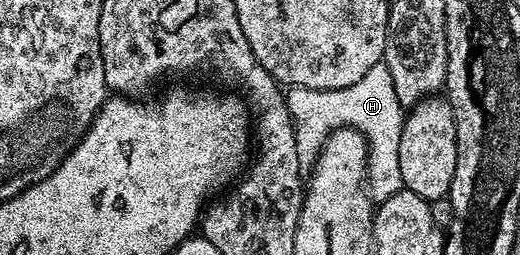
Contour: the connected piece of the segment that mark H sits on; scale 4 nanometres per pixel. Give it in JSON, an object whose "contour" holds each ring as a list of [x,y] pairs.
{"contour":[[[382,62],[353,82],[353,86],[345,86],[341,90],[288,87],[285,95],[289,114],[297,118],[295,141],[303,169],[315,167],[323,144],[332,132],[355,129],[367,140],[367,186],[372,201],[382,202],[404,191],[401,178],[401,130],[405,109],[397,98],[397,90],[393,90],[393,77]]]}

